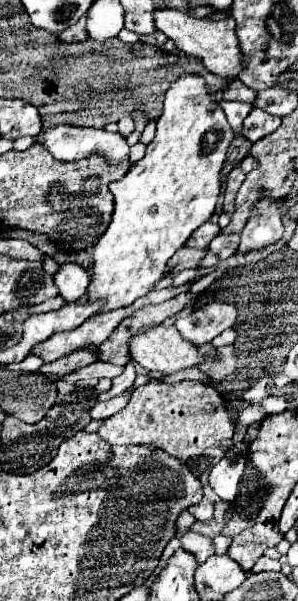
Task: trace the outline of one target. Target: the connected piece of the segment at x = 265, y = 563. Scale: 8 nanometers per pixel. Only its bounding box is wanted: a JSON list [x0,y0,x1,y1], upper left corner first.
[252,556,280,572]

